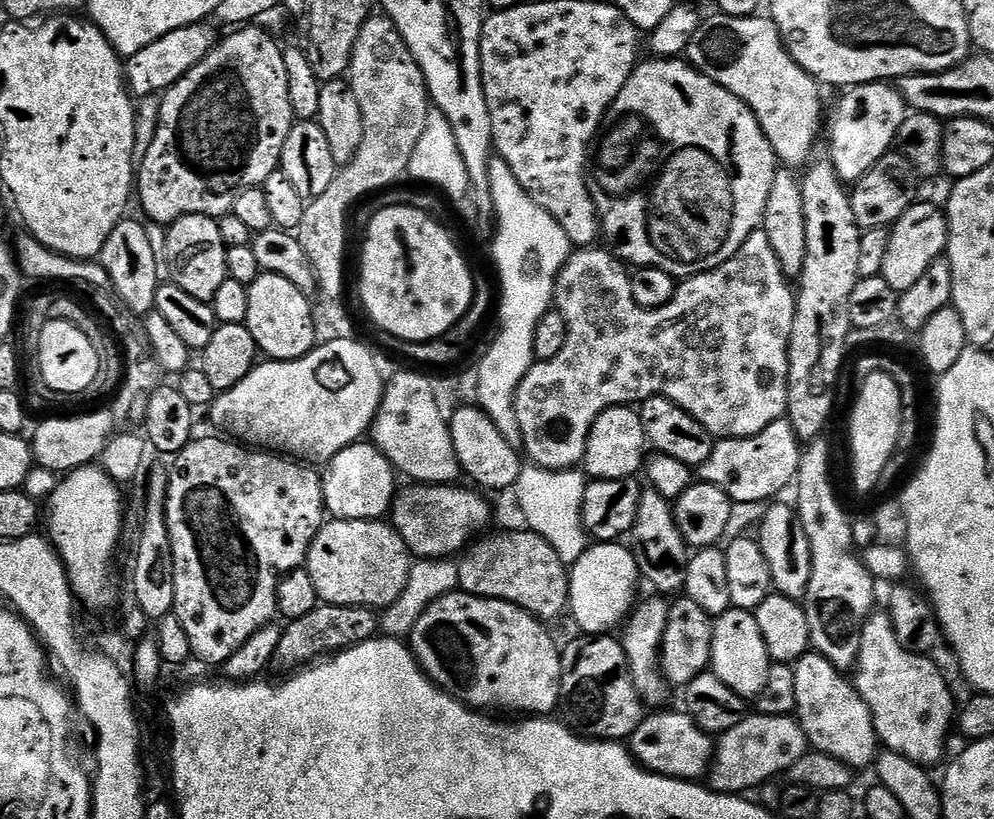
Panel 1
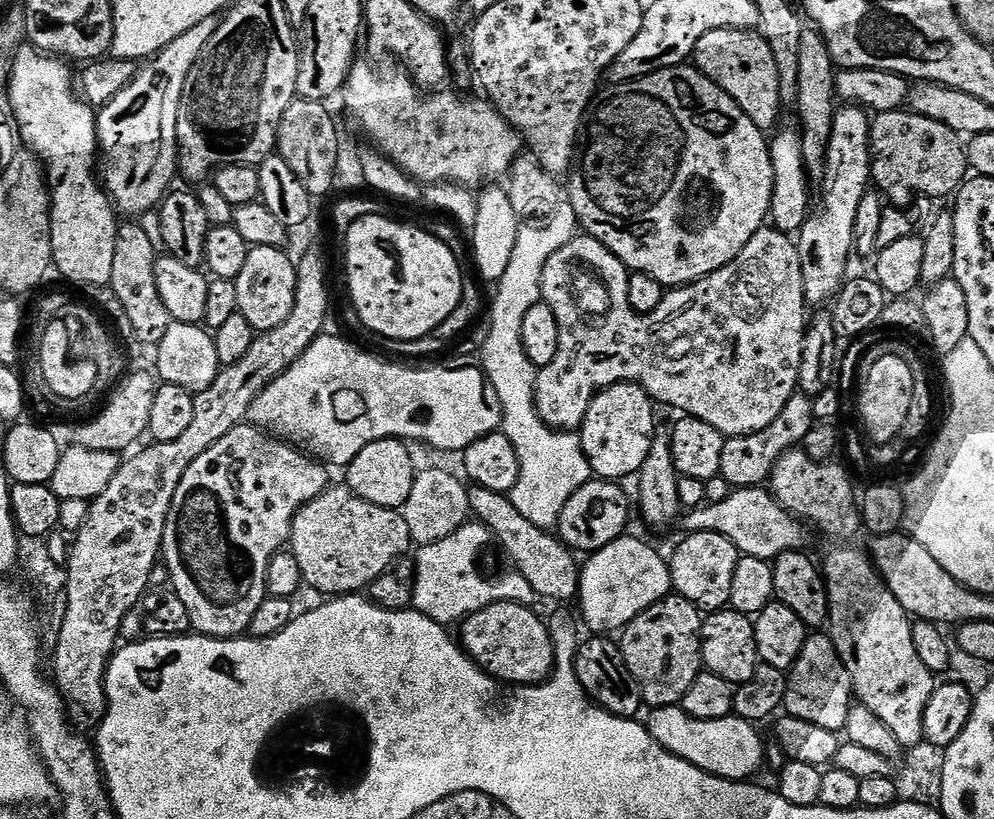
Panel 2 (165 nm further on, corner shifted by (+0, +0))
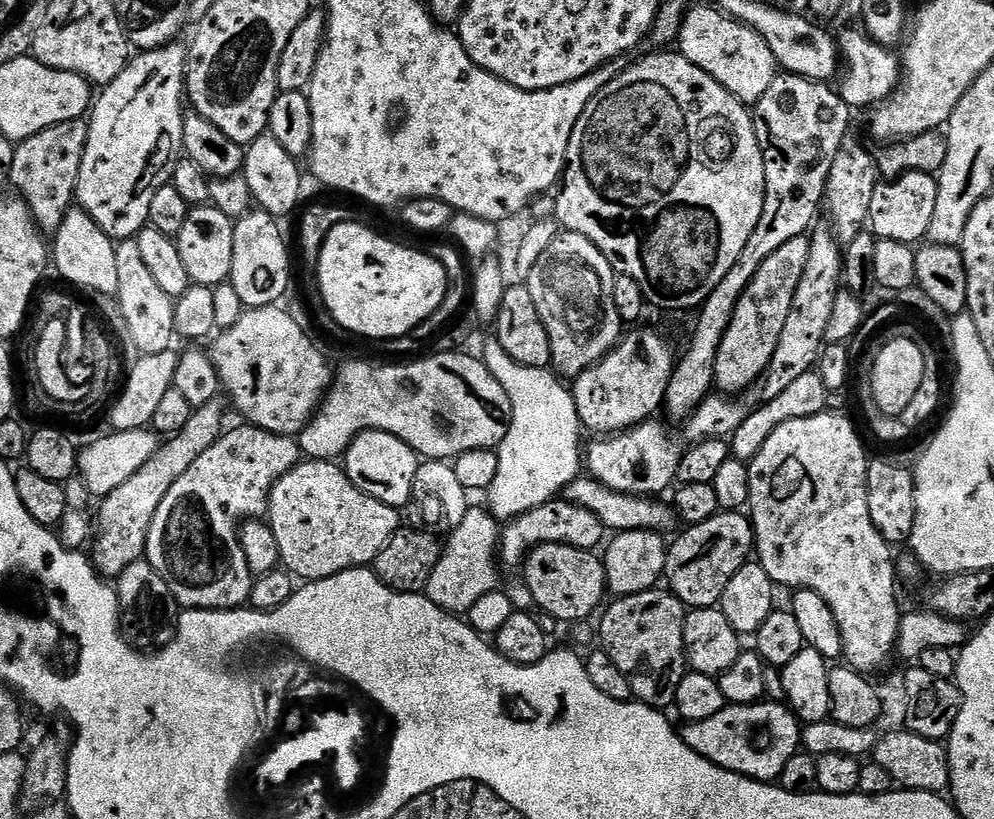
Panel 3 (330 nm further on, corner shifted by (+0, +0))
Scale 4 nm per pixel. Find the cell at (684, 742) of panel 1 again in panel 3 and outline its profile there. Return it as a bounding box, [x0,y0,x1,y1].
[684,700,802,782]

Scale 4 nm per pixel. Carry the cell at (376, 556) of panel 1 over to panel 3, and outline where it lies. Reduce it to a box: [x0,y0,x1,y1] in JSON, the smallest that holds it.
[270,458,401,582]

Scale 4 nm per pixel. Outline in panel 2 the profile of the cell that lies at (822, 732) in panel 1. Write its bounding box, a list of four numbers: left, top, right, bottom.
[783,635,854,734]

